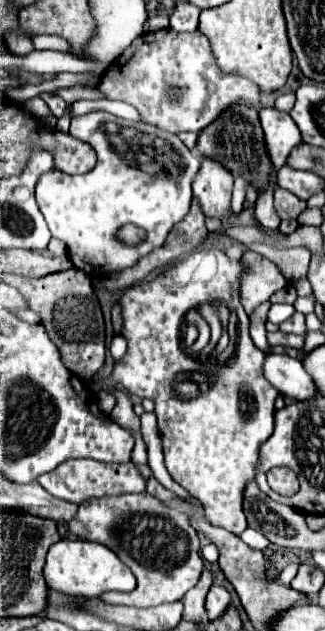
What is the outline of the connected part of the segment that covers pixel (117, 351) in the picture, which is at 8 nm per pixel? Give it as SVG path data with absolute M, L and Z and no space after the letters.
M115 335L113 341L111 341L111 345L109 345L109 351L111 351L111 355L113 355L115 361L125 355L125 347L127 347L127 341L121 335Z

